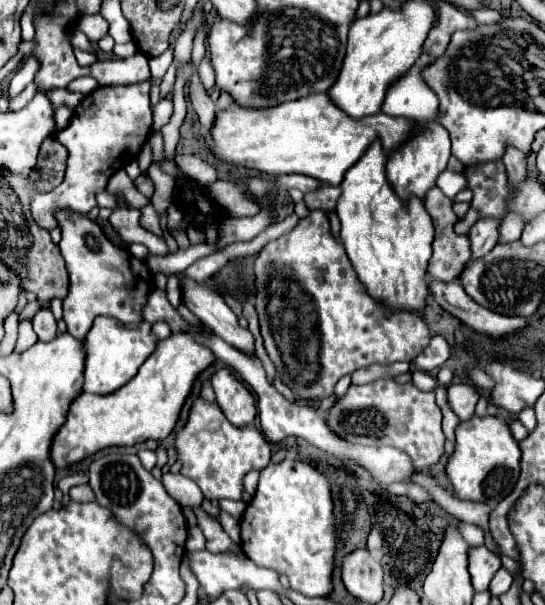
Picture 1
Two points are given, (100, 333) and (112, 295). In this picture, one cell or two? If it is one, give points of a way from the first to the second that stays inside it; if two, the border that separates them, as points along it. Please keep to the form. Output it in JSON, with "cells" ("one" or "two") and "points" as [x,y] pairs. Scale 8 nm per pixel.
{"cells":"two","points":[[83,341],[92,328],[94,319],[99,316],[113,317],[127,326],[138,326],[144,321]]}

